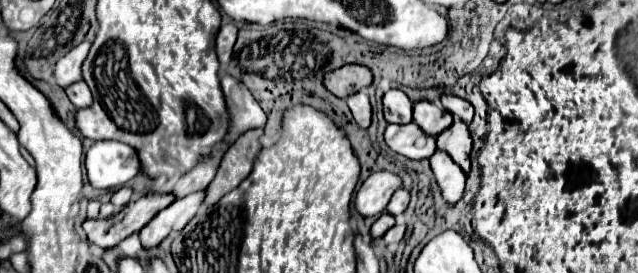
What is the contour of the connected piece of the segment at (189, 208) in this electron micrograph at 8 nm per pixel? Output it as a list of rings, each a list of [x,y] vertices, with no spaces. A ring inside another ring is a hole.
[[[199,190],[195,194],[187,194],[185,198],[175,200],[171,206],[161,210],[141,232],[141,244],[145,248],[157,246],[171,230],[183,230],[183,226],[197,214],[205,198],[205,190]]]

